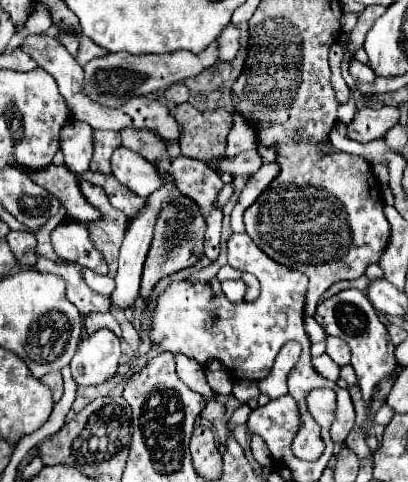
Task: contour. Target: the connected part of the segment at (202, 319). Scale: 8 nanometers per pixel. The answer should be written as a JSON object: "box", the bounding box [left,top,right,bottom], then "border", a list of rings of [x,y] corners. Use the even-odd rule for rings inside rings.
{"box":[151,232,355,461],"border":[[[245,232],[233,233],[227,239],[227,257],[229,265],[233,265],[239,271],[247,271],[259,279],[261,295],[253,303],[247,301],[231,303],[225,299],[225,295],[215,295],[207,281],[173,281],[157,297],[157,305],[151,315],[151,343],[153,347],[159,347],[169,353],[183,353],[195,359],[201,367],[205,367],[207,361],[215,359],[229,371],[233,381],[239,379],[261,381],[269,375],[279,349],[289,341],[297,341],[301,345],[301,357],[297,365],[291,369],[287,381],[289,395],[297,401],[301,413],[299,433],[293,439],[293,455],[301,457],[303,461],[317,461],[325,451],[325,443],[321,441],[319,425],[307,411],[305,395],[315,387],[331,387],[337,393],[337,415],[331,425],[331,437],[335,443],[343,443],[349,431],[353,429],[355,409],[349,391],[321,377],[311,365],[311,353],[309,353],[311,341],[303,327],[303,301],[305,301],[307,277],[285,265],[277,265]]]}

